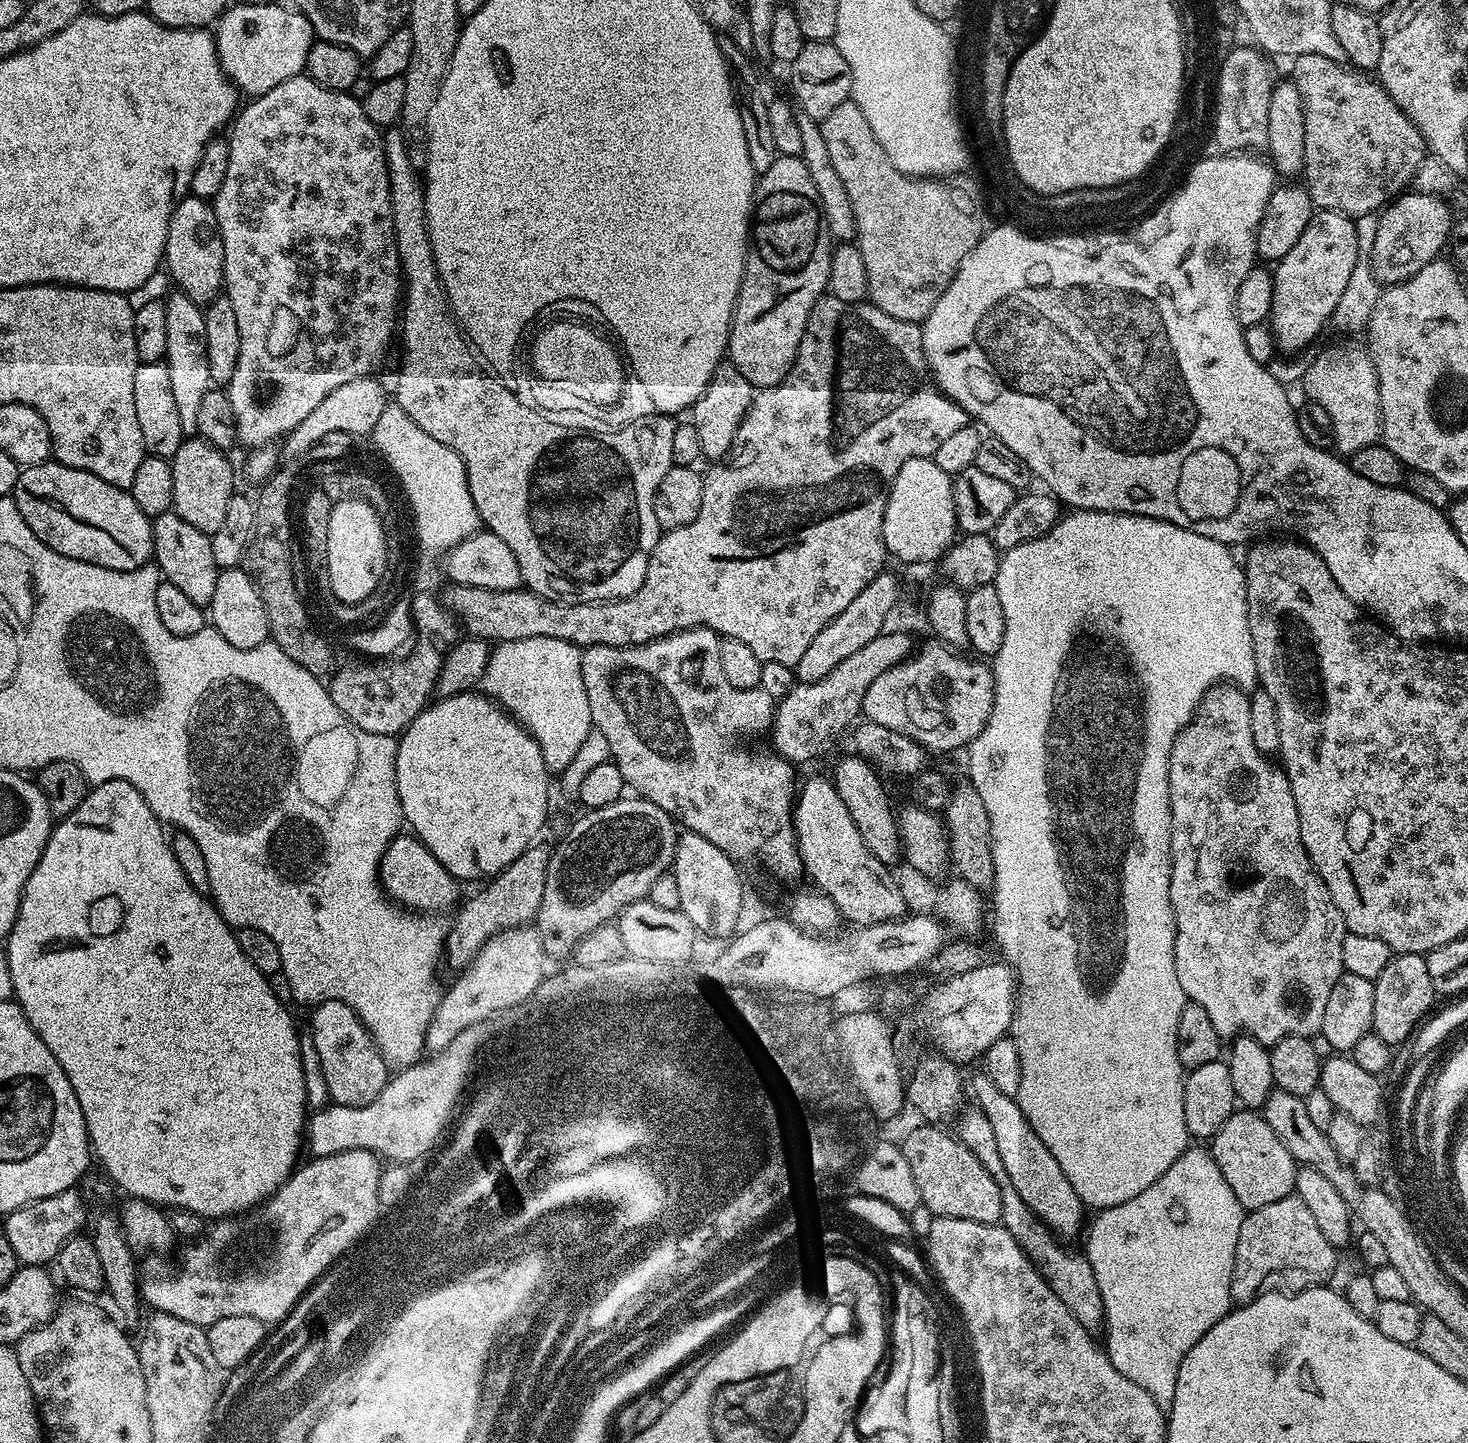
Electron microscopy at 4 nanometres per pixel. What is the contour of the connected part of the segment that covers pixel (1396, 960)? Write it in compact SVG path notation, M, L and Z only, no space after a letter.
M1419 952L1393 954L1390 962L1386 962L1386 970L1382 970L1374 982L1372 1031L1382 1038L1382 1042L1393 1046L1407 1045L1425 1017L1433 1011L1431 1008L1435 1000L1438 1000L1438 993L1434 990L1434 982L1430 982L1424 956Z

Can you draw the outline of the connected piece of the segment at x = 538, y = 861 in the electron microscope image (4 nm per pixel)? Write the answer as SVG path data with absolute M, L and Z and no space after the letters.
M533 846L526 849L520 857L506 870L502 870L496 877L489 879L483 885L481 892L476 892L468 901L463 901L464 906L456 916L456 921L451 921L446 941L446 960L456 967L456 970L467 968L473 958L482 950L482 946L494 934L505 932L507 928L522 928L531 925L538 914L538 906L542 906L542 890L546 886L546 870L548 869L549 849Z

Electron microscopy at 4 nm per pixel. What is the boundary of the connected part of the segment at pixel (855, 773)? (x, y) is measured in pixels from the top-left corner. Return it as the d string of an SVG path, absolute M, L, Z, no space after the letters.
M859 754L844 756L836 764L836 770L830 779L836 785L838 798L846 802L846 810L850 810L850 818L858 826L858 834L862 834L862 842L878 858L878 862L889 866L901 863L904 855L904 843L900 840L900 831L896 825L896 812L888 801L888 792L880 781L881 773L869 761Z

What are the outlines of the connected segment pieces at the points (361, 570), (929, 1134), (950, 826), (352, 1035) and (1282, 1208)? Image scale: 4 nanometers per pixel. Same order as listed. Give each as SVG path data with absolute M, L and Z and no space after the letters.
M359 498L335 501L330 514L330 530L326 530L326 554L329 585L336 597L347 606L362 603L380 588L386 576L386 524L380 519L380 513Z
M925 1126L914 1130L902 1143L920 1191L920 1202L929 1207L935 1217L997 1223L1001 1216L1001 1190L996 1180L960 1139L940 1128L943 1127Z
M970 782L956 784L948 795L948 804L942 809L944 827L948 829L948 846L950 860L957 868L959 879L974 886L984 894L992 887L994 878L994 858L992 857L992 835L990 834L990 818L986 806L982 806L982 798L978 790Z
M321 1000L311 1009L310 1035L322 1058L322 1074L326 1074L326 1086L333 1104L366 1106L382 1094L382 1086L390 1079L390 1065L382 1058L378 1046L372 1041L372 1033L360 1021L358 1014L341 1000Z
M1294 1194L1286 1198L1278 1198L1278 1202L1270 1202L1270 1206L1253 1208L1242 1222L1242 1230L1238 1234L1238 1250L1234 1254L1234 1274L1230 1282L1230 1294L1237 1305L1248 1304L1267 1292L1302 1292L1305 1288L1324 1286L1336 1272L1337 1249L1326 1242L1322 1230L1318 1230L1318 1222L1314 1222L1314 1214Z

